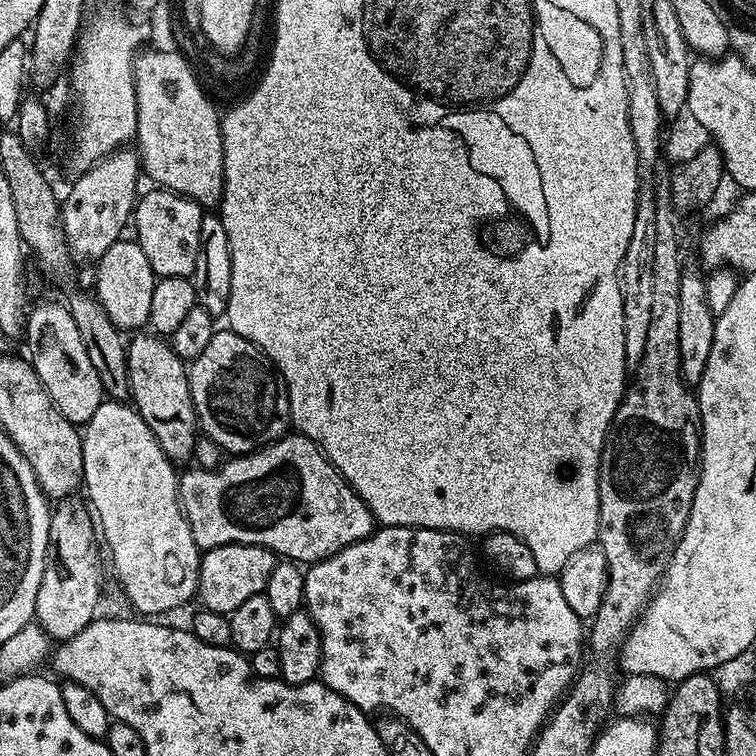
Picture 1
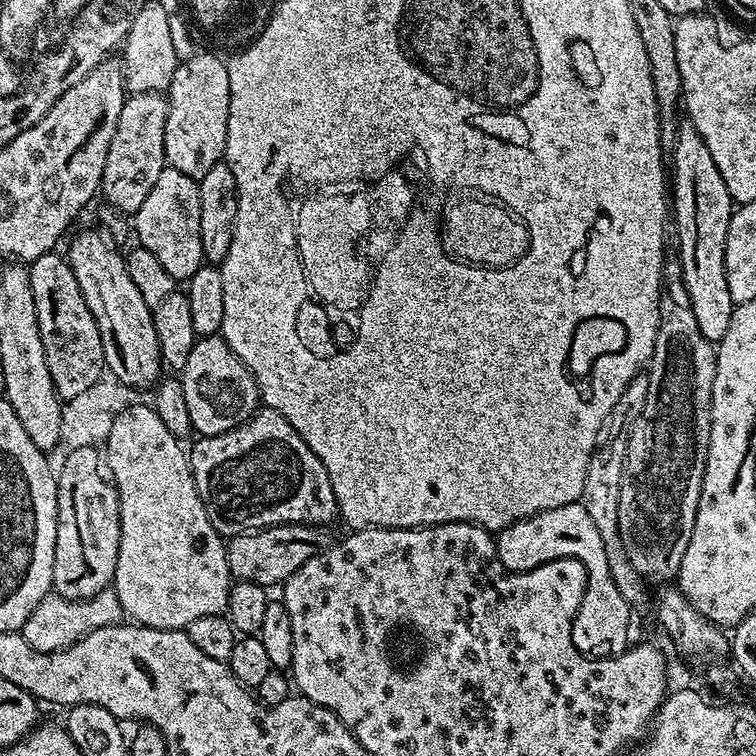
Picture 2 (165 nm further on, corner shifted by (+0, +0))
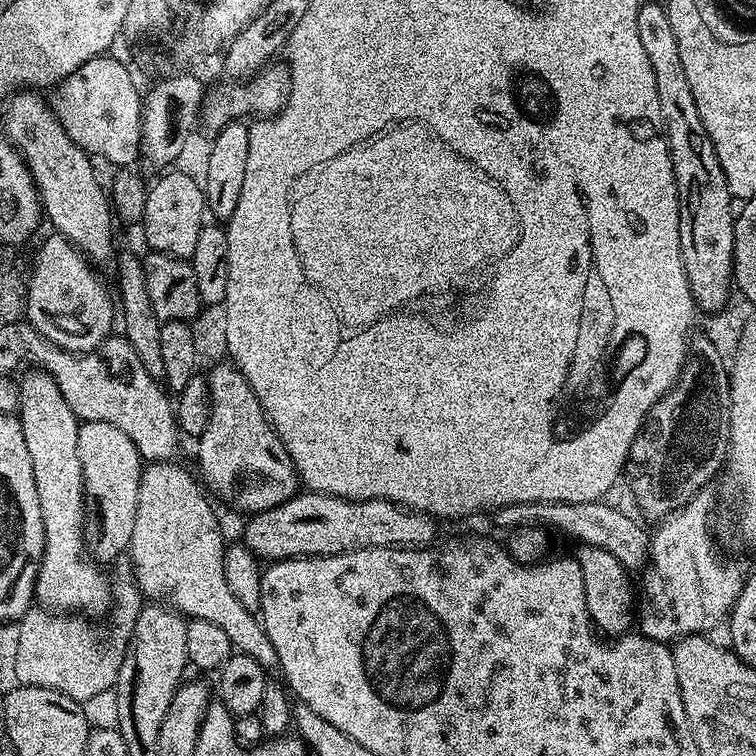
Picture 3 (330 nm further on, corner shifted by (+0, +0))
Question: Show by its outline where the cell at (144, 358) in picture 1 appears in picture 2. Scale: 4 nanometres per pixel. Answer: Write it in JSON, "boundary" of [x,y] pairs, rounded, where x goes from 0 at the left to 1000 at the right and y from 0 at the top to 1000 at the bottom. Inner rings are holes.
{"boundary":[[[131,306],[106,307],[87,332],[87,343],[98,357],[98,368],[103,368],[103,378],[108,384],[108,394],[114,394],[114,405],[119,405],[119,415],[124,415],[124,426],[135,447],[138,485],[148,489],[173,513],[200,515],[214,497],[202,409],[193,405],[183,378],[177,378],[168,343],[147,327],[153,329]]]}

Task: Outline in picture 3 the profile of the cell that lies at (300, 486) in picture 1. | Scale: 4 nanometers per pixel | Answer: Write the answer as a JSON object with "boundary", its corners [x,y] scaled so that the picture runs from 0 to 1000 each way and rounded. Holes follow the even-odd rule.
{"boundary":[[[298,479],[272,492],[272,501],[278,538],[259,603],[265,607],[262,630],[274,649],[282,657],[292,656],[321,680],[349,677],[393,655],[399,640],[397,626],[321,495],[311,481]]]}

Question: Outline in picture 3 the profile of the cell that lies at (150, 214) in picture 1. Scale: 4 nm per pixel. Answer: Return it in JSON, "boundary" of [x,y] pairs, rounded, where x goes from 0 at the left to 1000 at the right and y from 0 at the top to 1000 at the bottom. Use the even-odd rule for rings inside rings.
{"boundary":[[[222,228],[206,245],[194,250],[192,262],[190,317],[202,333],[221,339],[234,339],[249,344],[257,336],[257,324],[262,321],[262,310],[272,295],[272,271],[266,239],[243,228]]]}

